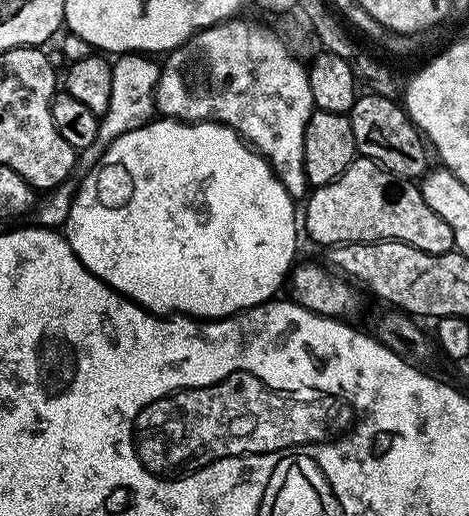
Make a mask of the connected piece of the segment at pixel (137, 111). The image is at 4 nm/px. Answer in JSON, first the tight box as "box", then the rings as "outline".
{"box":[74,53,161,179],"outline":[[[124,53],[117,59],[119,60],[112,63],[110,105],[108,112],[100,118],[98,137],[93,145],[88,145],[77,156],[74,173],[80,179],[88,175],[90,169],[98,163],[102,154],[114,140],[117,140],[124,133],[144,127],[145,124],[152,121],[156,113],[155,93],[157,83],[160,80],[161,66],[150,60],[153,58],[142,53]]]}

